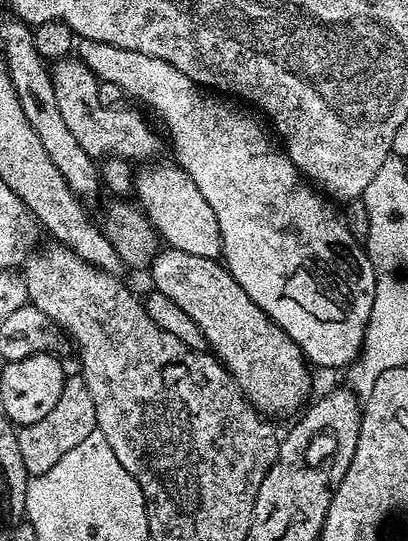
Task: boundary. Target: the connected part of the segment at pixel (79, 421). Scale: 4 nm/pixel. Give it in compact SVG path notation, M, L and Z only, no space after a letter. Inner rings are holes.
M66 383L58 402L41 421L21 426L17 430L19 452L29 476L44 475L49 472L66 453L90 437L90 433L96 430L96 421L97 413L88 388L83 383L76 385Z

